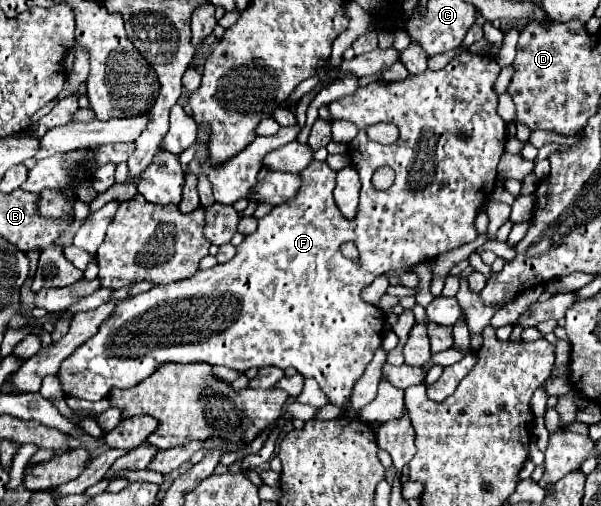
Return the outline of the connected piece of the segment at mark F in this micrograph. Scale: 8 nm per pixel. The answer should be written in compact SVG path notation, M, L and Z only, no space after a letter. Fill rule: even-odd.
M459 53L457 57L453 57L453 61L441 69L441 71L425 71L421 75L411 75L403 81L397 83L387 83L387 85L379 85L369 83L367 87L357 89L353 95L341 97L333 103L329 103L329 111L333 119L347 119L353 121L359 127L359 135L349 143L349 153L351 153L351 163L355 165L355 169L359 171L361 177L361 199L359 199L359 207L357 207L357 215L353 221L347 221L341 213L339 207L333 201L333 187L335 187L335 171L327 165L327 163L315 163L311 161L311 165L307 165L307 169L303 169L299 173L301 177L301 187L299 193L291 199L285 201L281 205L275 205L263 219L259 219L259 227L255 233L247 235L243 239L243 243L237 247L237 255L223 263L223 265L215 265L213 269L207 271L197 271L193 277L177 281L177 283L169 283L169 285L155 285L153 289L149 289L147 293L139 293L135 297L127 297L125 301L121 301L121 305L115 307L115 313L111 313L111 317L107 317L107 321L103 321L103 325L99 327L99 333L95 333L95 337L87 339L83 345L79 345L79 349L75 349L75 353L71 353L71 357L67 357L67 361L63 361L63 365L59 367L59 381L63 387L65 397L75 397L75 399L85 399L85 401L99 401L109 397L111 389L131 389L135 385L139 385L143 379L147 379L159 365L165 363L209 363L209 365L225 365L229 369L241 371L245 373L251 367L267 367L267 365L275 365L279 369L287 369L287 367L295 367L303 377L313 377L319 387L325 391L325 395L329 397L329 401L337 407L345 407L345 403L349 401L351 389L355 385L355 381L363 375L365 367L369 365L375 349L381 345L381 337L383 337L383 325L385 325L385 313L369 303L365 303L359 293L363 287L371 285L375 277L385 275L387 271L397 271L397 269L405 269L405 267L413 267L417 263L427 263L433 261L435 257L439 257L445 251L451 251L455 247L461 247L465 243L471 243L477 237L477 229L475 229L475 217L479 207L483 207L487 203L487 199L491 197L493 189L495 189L495 177L497 177L497 163L505 151L505 121L497 115L497 93L493 91L493 83L499 77L499 65L495 61L493 55L475 55L475 53ZM375 123L393 123L399 129L399 139L391 145L381 145L377 141L371 141L365 133L365 127L375 125ZM465 131L469 137L463 139L459 133ZM381 165L389 165L395 171L395 183L385 189L379 191L371 185L371 177L375 173L375 169L379 169ZM343 243L355 243L355 247L359 249L359 263L349 261L347 257L341 255L341 245Z

